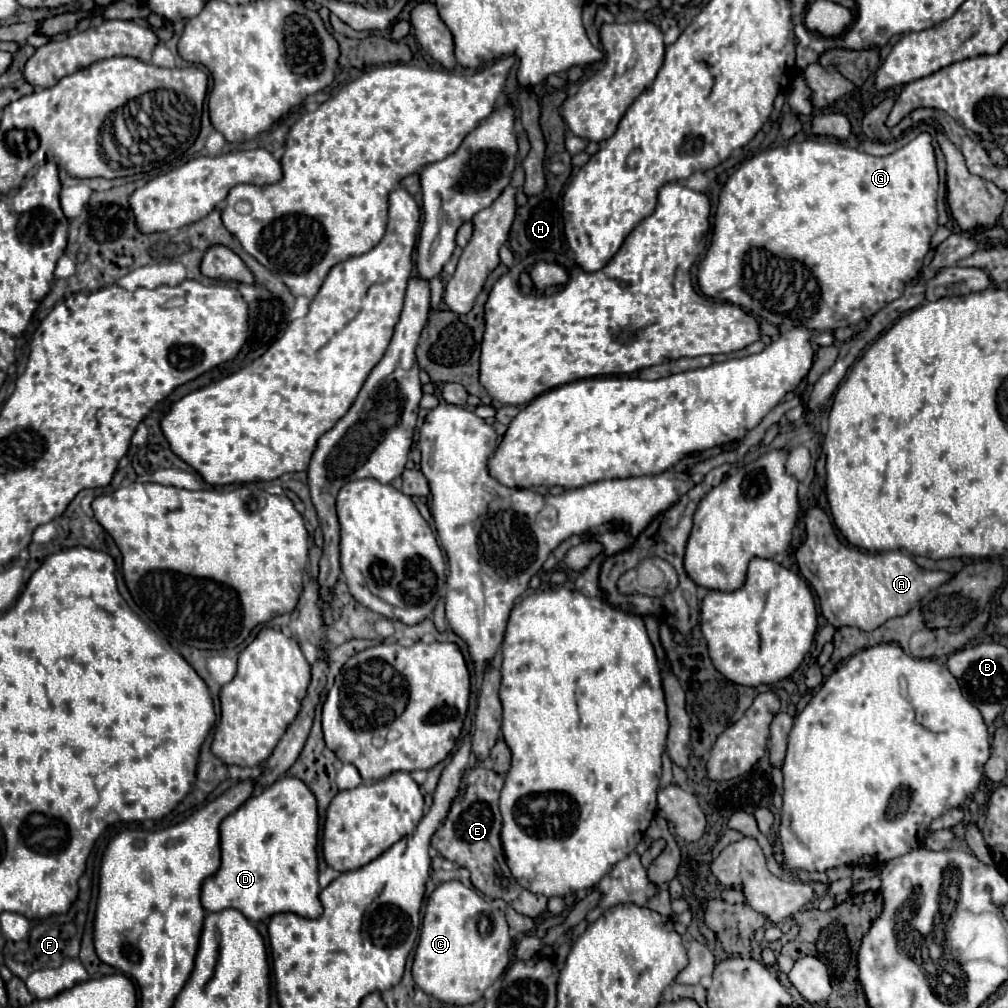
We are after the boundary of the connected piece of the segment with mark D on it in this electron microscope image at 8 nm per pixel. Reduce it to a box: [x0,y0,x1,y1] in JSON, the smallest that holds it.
[202,778,322,923]

